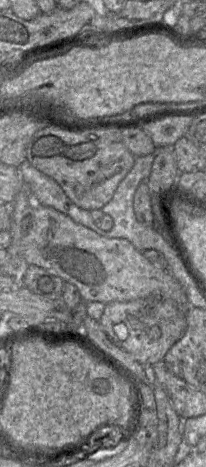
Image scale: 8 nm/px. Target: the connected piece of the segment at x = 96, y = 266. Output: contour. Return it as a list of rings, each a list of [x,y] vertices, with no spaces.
[[[32,202],[30,227],[21,239],[21,257],[28,265],[36,265],[60,276],[65,283],[77,287],[83,302],[112,301],[126,302],[148,296],[170,298],[186,309],[189,305],[187,296],[180,283],[167,270],[155,267],[141,251],[123,238],[107,238],[75,222],[68,215],[52,208]]]

